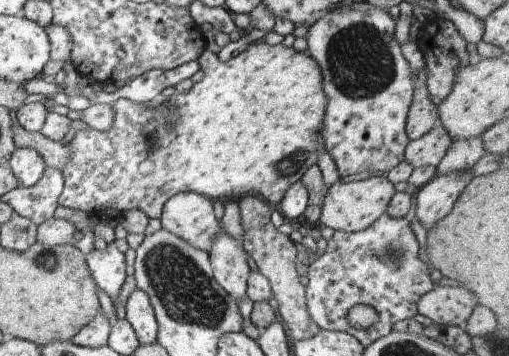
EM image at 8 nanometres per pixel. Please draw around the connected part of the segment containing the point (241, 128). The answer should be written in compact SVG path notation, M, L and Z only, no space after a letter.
M259 40L242 50L239 56L233 56L225 62L220 62L217 54L206 49L200 56L205 76L202 80L193 84L187 93L175 93L167 102L158 107L153 107L149 102L131 102L129 99L120 98L113 104L113 126L107 132L94 130L89 126L77 131L75 138L69 142L69 162L63 166L64 188L59 198L59 206L83 210L91 213L112 212L121 215L131 209L139 209L147 215L149 220L160 219L164 211L165 202L180 193L195 192L209 198L211 201L239 200L243 196L261 194L271 204L277 204L283 200L287 190L301 181L303 174L309 171L311 166L317 165L319 148L323 147L323 139L320 131L325 117L326 96L323 92L321 70L317 62L307 52L297 52L293 47L285 47L282 44L270 46L265 41Z

